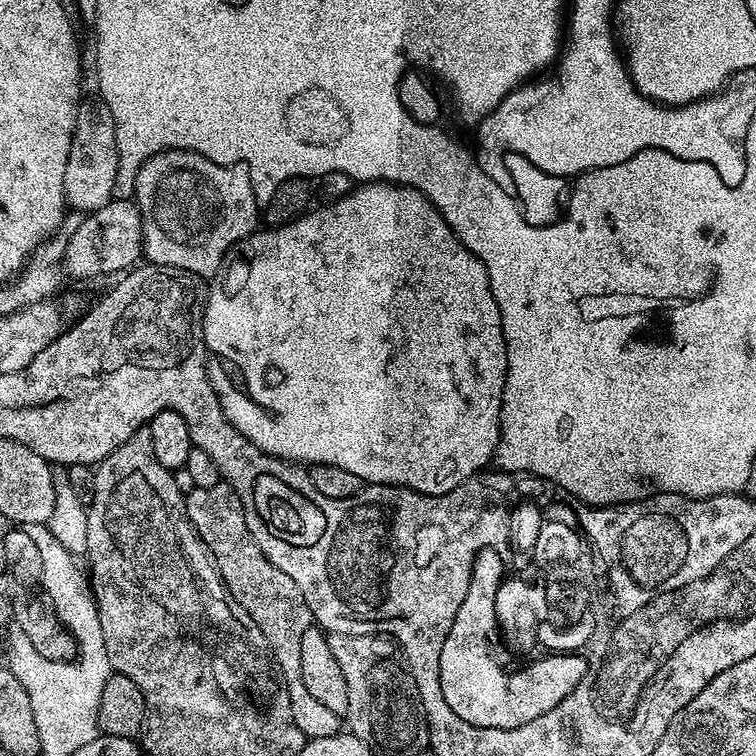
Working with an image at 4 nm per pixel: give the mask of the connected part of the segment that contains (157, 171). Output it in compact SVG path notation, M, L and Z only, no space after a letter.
M169 148L150 157L136 175L134 203L142 218L143 255L153 264L186 270L201 278L215 276L228 253L258 228L258 205L248 165L232 162L225 166L197 152Z

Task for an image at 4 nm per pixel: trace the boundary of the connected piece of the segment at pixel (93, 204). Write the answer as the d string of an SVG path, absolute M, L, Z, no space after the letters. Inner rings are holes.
M99 95L81 99L78 118L74 122L74 138L70 158L66 162L64 198L69 209L77 208L80 214L102 210L114 198L114 178L118 178L118 146L114 130L114 114Z

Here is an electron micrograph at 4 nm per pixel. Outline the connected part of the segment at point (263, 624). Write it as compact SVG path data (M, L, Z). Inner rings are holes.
M226 482L193 488L187 493L184 505L194 530L208 547L208 554L216 563L228 593L236 599L238 606L242 606L242 610L246 610L246 614L250 614L250 618L254 618L254 626L262 630L272 652L272 663L288 692L290 714L294 714L298 730L302 730L309 740L330 738L341 732L341 717L326 710L326 706L322 706L322 702L306 690L306 682L302 682L302 634L306 634L306 630L314 624L310 606L306 606L306 598L302 598L302 590L294 586L294 578L282 574L282 570L278 570L278 566L262 554L258 542L254 542L244 521L244 507L236 491Z

